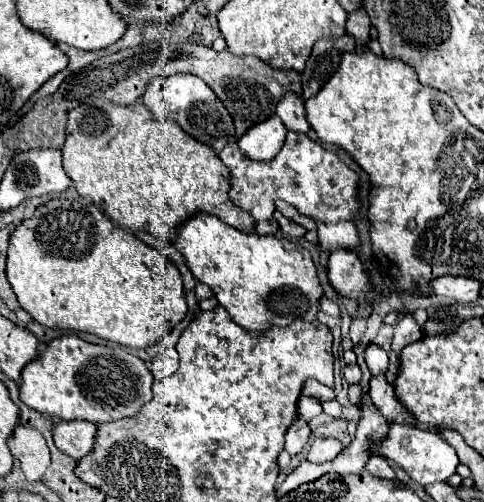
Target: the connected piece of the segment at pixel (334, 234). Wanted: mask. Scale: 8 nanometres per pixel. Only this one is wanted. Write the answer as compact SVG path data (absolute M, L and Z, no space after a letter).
M318 222L318 242L320 242L320 266L328 264L328 256L336 248L352 248L360 246L360 234L354 222L338 222L324 224Z

